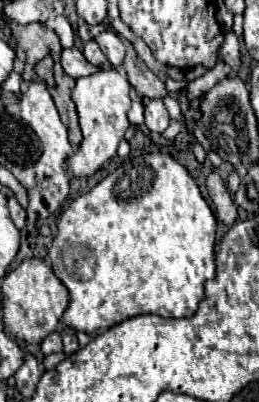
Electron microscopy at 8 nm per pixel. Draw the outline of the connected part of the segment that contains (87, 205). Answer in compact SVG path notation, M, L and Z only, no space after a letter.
M149 153L149 155L143 155L135 161L123 161L123 165L115 169L115 173L101 179L89 193L79 195L69 205L69 209L63 211L57 227L59 227L59 231L53 237L53 245L49 247L49 259L51 259L51 265L53 265L53 273L57 275L57 279L69 291L69 305L67 305L63 317L61 317L61 323L69 325L75 331L103 333L103 331L111 329L113 325L117 325L117 323L121 323L129 317L141 315L141 313L157 313L159 317L189 317L197 311L197 305L205 299L203 283L215 275L215 229L217 229L217 219L215 219L211 207L201 197L201 193L197 189L197 183L191 179L187 169L183 165L179 165L171 155L165 155L165 153Z

